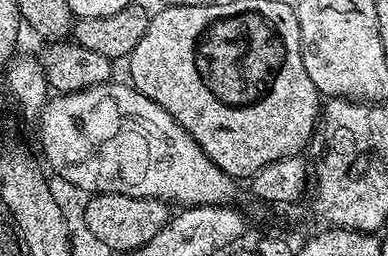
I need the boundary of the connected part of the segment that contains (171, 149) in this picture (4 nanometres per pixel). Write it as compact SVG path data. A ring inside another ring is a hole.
M119 80L104 82L100 86L91 86L85 90L79 90L73 94L56 94L49 97L45 102L43 110L38 115L38 123L40 122L40 146L44 149L43 161L48 161L47 169L53 175L65 177L70 183L76 184L78 188L82 188L89 195L94 194L121 194L122 196L134 196L135 198L157 198L169 204L175 204L177 207L187 208L189 206L222 206L233 201L232 197L236 194L237 183L226 172L222 172L222 168L218 168L214 164L214 160L210 160L210 156L206 156L206 152L202 152L202 148L193 140L186 131L181 128L174 120L174 116L170 116L170 112L166 112L166 108L162 108L158 104L154 104L154 100L150 100L146 96L142 96L142 92L138 92L135 86L125 84L123 86Z

